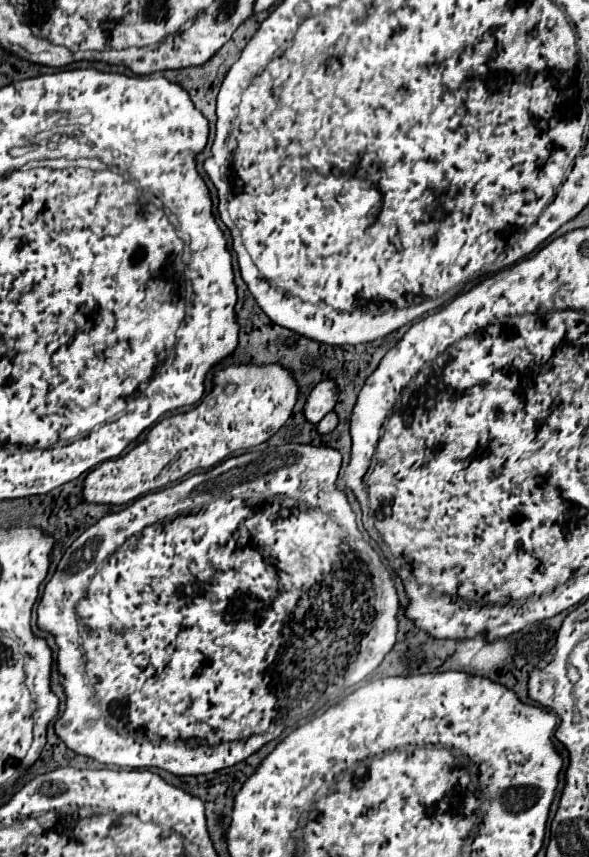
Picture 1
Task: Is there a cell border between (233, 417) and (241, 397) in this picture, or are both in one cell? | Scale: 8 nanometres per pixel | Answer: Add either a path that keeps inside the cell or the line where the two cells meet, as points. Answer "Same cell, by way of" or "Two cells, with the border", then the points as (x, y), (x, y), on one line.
Same cell, by way of (229, 415), (232, 402)

